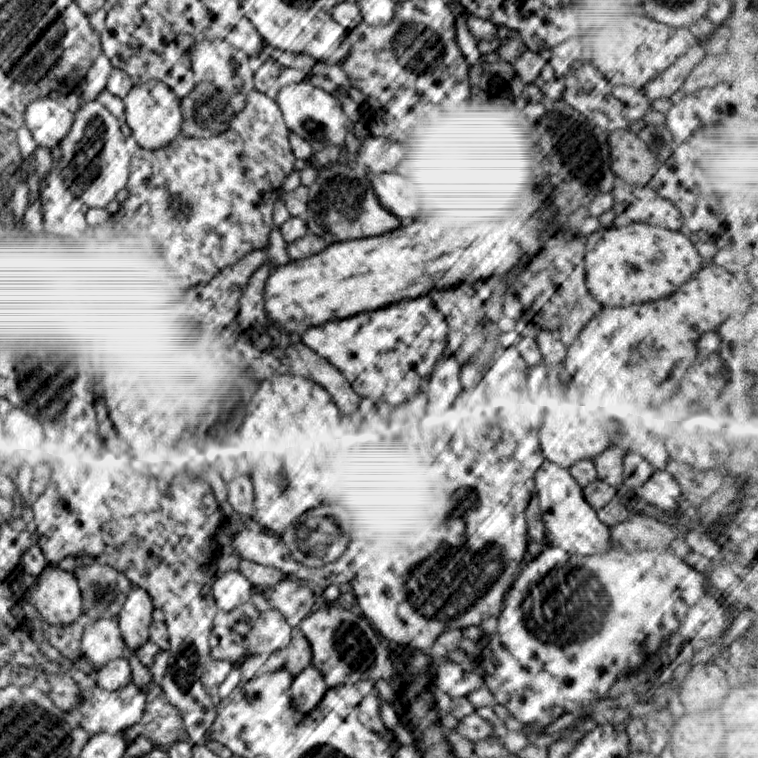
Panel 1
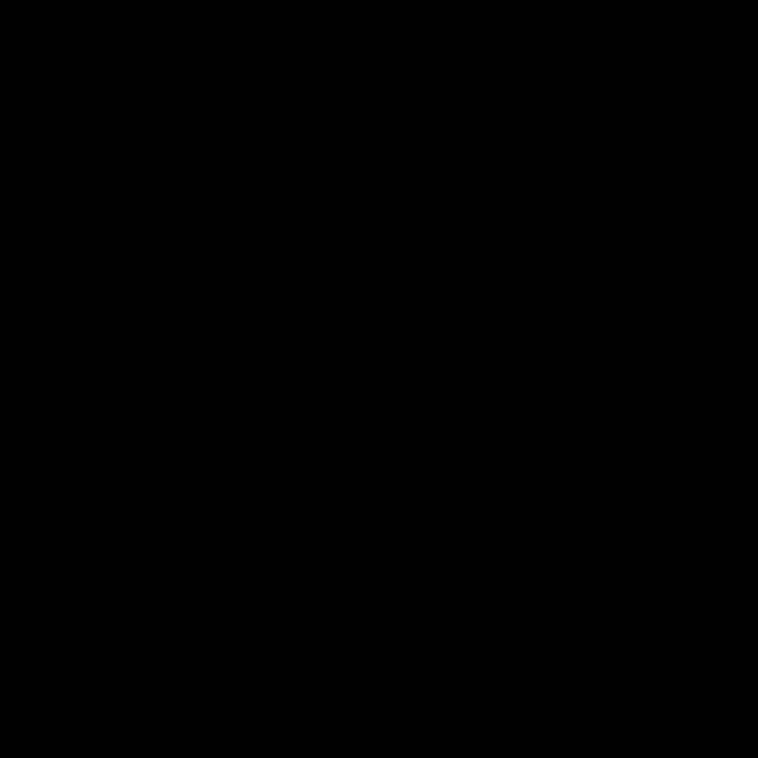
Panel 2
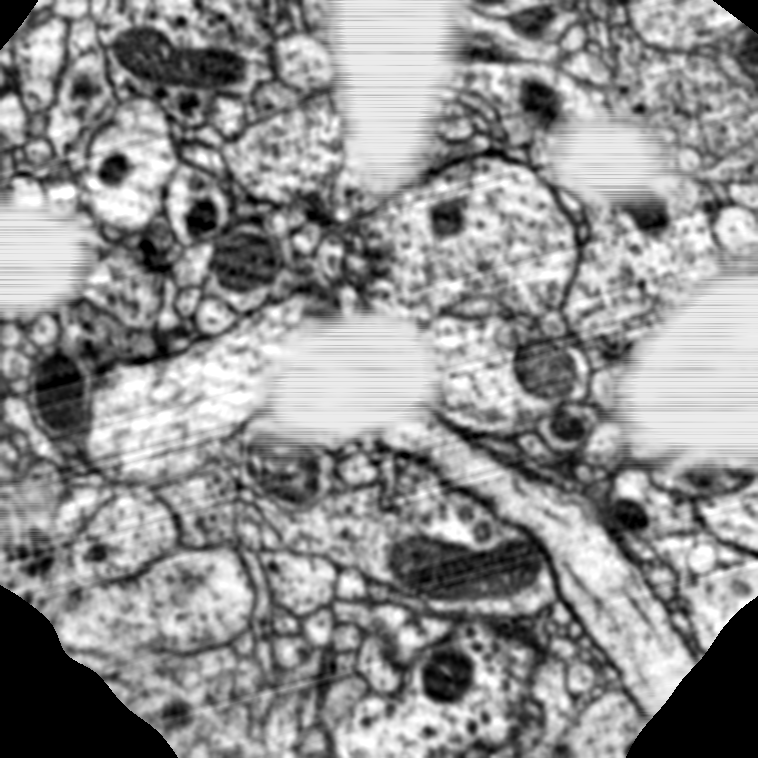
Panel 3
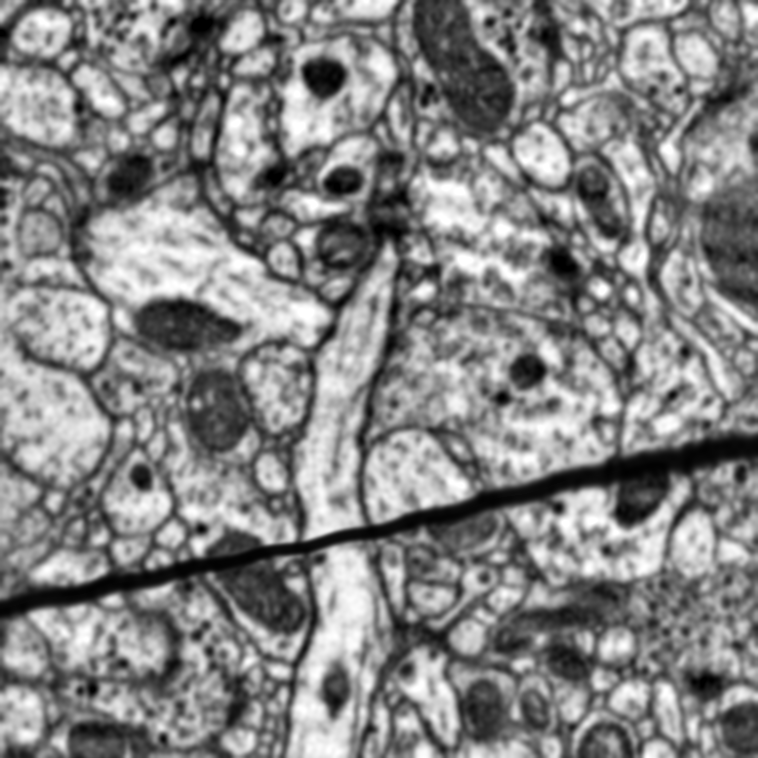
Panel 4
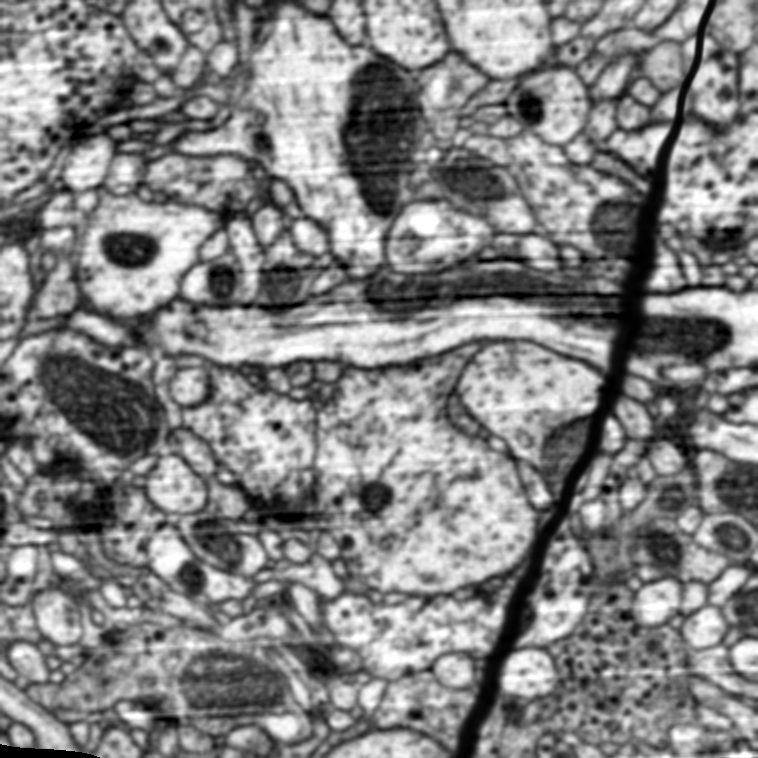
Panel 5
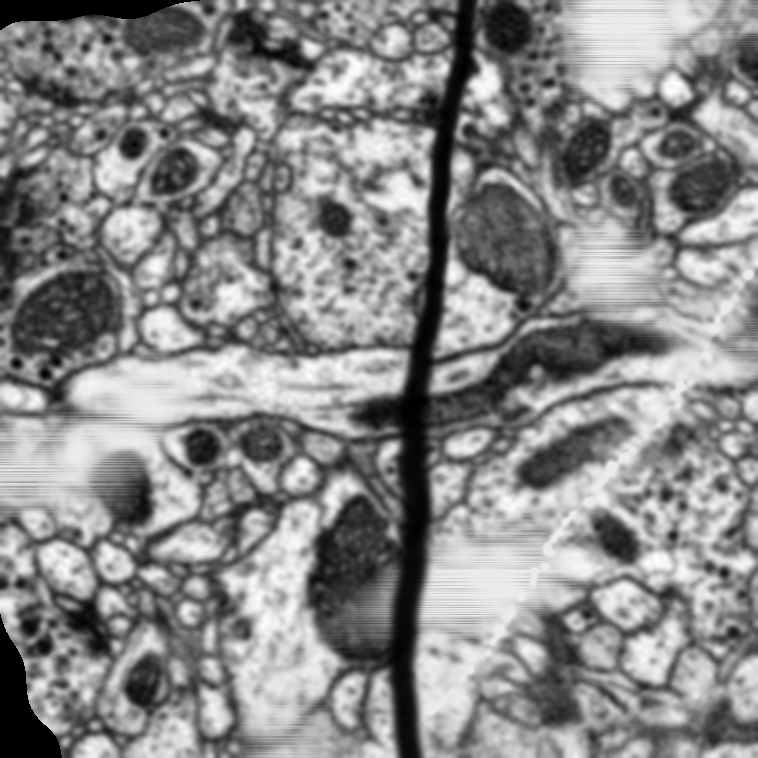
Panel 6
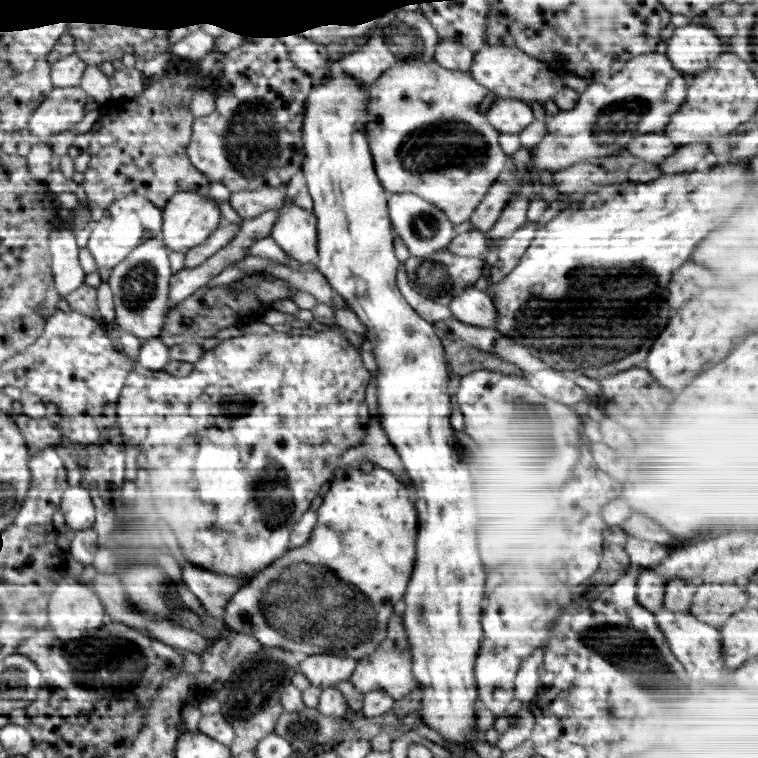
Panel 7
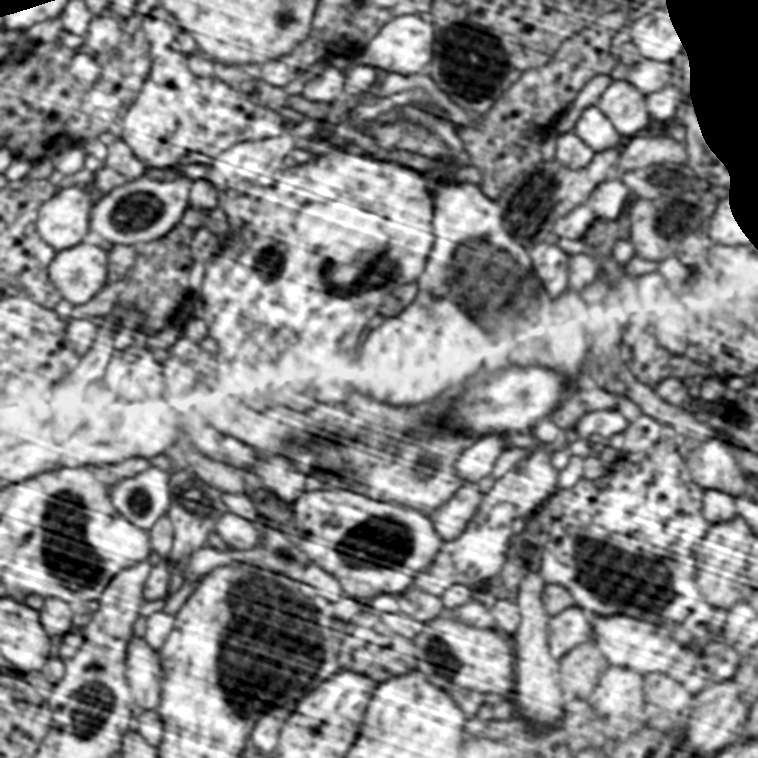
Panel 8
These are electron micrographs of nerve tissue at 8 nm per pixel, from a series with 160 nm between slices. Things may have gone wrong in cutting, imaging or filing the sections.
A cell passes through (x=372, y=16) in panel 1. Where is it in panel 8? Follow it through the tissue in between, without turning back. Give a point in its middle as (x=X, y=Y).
(x=57, y=615)

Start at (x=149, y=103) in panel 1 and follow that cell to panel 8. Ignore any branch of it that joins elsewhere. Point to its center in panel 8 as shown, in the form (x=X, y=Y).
(x=79, y=274)

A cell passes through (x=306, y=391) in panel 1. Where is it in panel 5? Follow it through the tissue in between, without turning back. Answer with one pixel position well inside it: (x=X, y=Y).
(x=558, y=414)

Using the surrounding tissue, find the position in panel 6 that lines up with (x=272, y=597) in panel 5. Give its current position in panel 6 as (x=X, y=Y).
(x=213, y=119)

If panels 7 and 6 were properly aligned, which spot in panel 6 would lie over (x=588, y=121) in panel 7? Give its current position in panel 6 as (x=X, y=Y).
(x=147, y=643)

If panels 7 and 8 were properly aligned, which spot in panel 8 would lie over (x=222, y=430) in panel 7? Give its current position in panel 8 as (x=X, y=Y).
(x=284, y=241)

